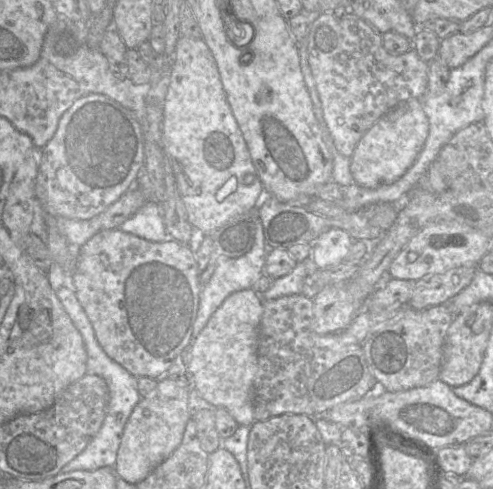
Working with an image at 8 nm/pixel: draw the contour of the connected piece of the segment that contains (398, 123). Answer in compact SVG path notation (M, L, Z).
M420 99L400 102L383 115L356 145L350 157L350 172L354 183L366 188L397 181L413 165L429 134L429 120Z

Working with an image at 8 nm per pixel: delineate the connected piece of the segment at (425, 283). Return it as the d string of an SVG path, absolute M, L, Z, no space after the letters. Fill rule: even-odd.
M461 266L416 280L407 306L422 310L447 304L471 283L476 270L477 266Z

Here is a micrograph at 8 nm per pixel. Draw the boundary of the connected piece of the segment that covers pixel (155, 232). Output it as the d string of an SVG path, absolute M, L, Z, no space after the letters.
M147 201L120 225L120 230L150 242L173 240L166 232L161 210L157 203Z

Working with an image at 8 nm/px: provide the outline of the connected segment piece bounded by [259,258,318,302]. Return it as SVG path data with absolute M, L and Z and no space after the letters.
M310 258L298 262L289 274L272 279L269 289L259 295L260 300L263 302L301 294L305 278L315 269L318 268L315 267Z

